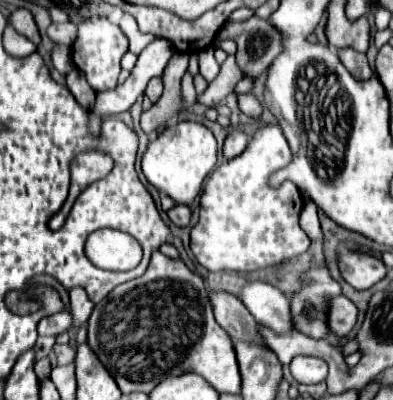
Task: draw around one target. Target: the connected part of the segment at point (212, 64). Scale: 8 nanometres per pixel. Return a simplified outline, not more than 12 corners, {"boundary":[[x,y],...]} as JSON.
{"boundary":[[212,45],[198,53],[200,75],[214,81],[220,65],[212,55]]}

